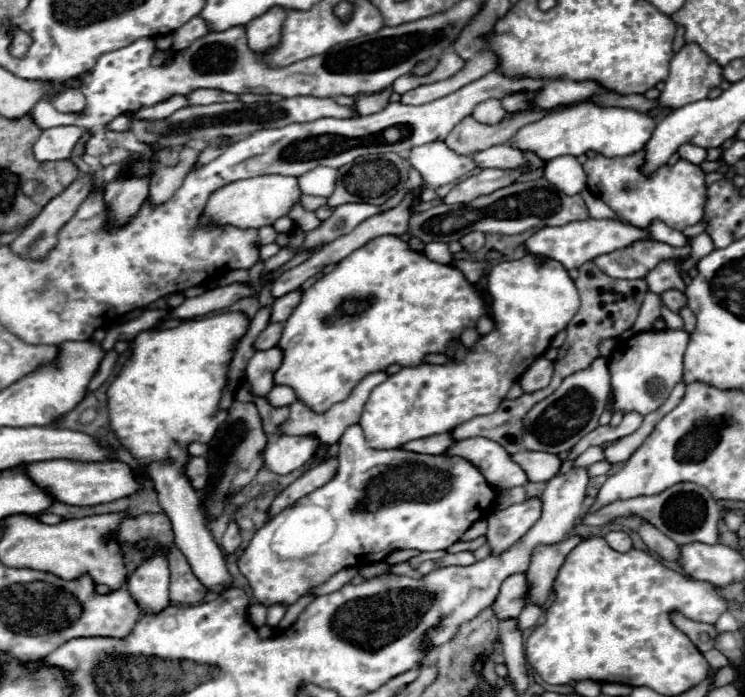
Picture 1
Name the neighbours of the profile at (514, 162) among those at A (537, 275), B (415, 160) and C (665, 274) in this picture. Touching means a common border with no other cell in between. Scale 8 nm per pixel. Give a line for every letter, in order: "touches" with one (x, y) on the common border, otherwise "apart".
A: apart
B: touches (475, 163)
C: apart

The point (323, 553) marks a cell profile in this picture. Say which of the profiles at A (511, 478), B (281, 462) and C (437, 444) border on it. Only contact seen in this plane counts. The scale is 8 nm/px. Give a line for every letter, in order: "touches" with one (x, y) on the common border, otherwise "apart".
A: touches (476, 467)
B: apart
C: touches (421, 453)

